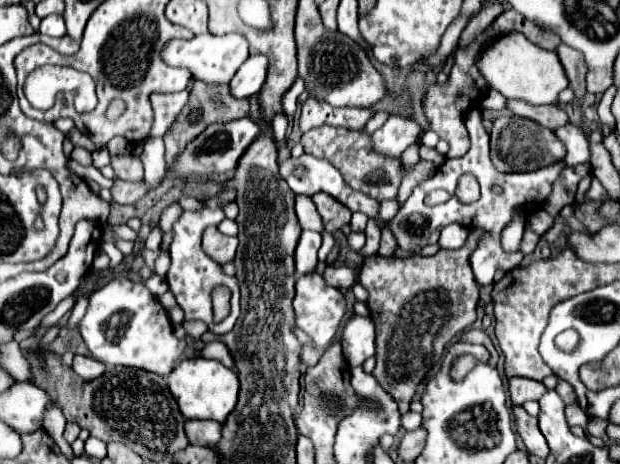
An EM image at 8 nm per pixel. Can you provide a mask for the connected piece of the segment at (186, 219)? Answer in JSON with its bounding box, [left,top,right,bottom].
[167,191,239,335]

